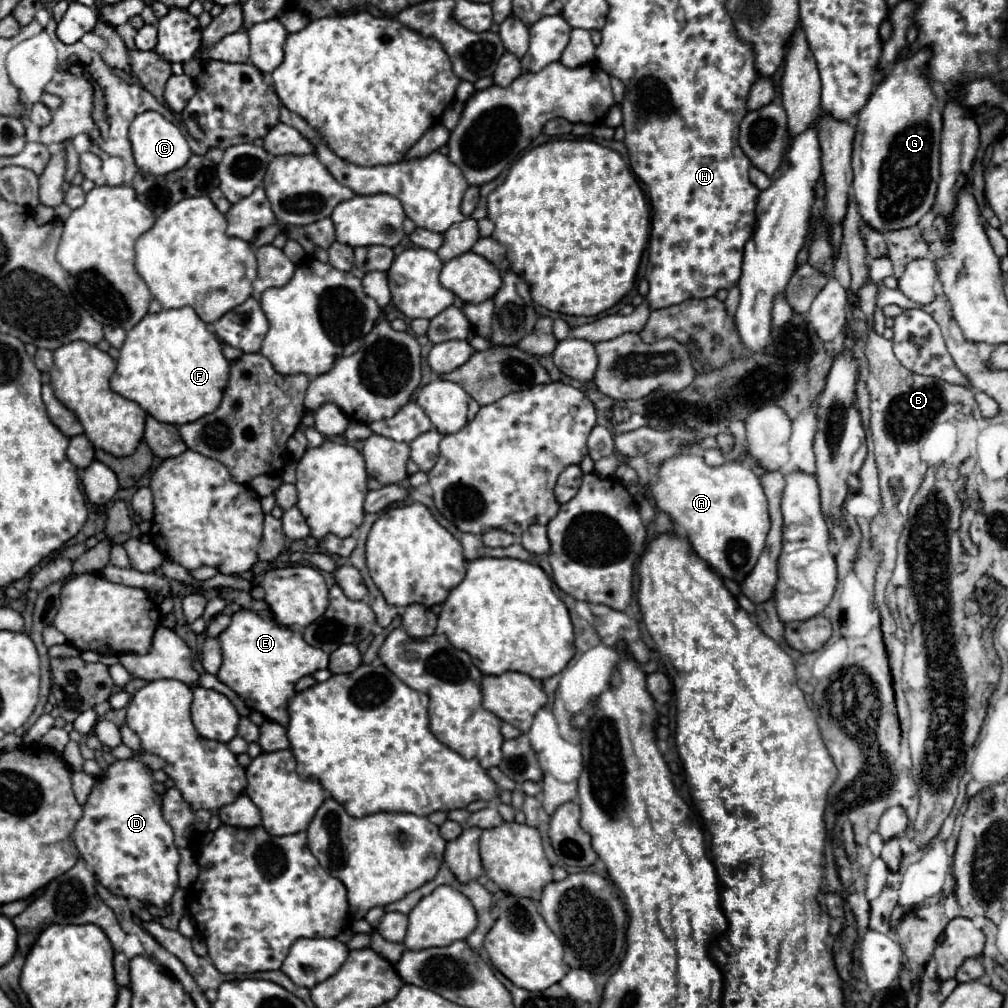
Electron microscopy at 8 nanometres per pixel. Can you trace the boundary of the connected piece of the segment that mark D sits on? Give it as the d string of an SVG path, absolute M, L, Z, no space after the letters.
M131 758L117 760L97 778L83 806L83 818L75 826L73 840L81 858L95 868L99 882L109 892L167 908L177 888L179 852L173 842L173 832L163 820L161 806L155 802L151 784L153 778L141 762Z

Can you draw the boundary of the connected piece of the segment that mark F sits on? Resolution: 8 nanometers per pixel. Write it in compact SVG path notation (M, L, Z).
M191 306L177 310L161 310L159 314L147 314L135 328L127 332L121 348L117 370L111 376L111 390L119 396L137 402L149 416L167 424L187 424L211 414L219 404L229 378L229 362L221 352L219 338L207 328Z

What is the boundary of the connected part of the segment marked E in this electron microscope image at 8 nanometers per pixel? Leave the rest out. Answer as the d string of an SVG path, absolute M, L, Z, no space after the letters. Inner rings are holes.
M239 610L231 616L231 624L219 634L223 664L217 678L227 684L249 710L261 712L267 720L287 726L287 700L295 694L299 678L327 668L329 654L321 648L311 648L299 630L279 626L273 620L263 620L251 610Z

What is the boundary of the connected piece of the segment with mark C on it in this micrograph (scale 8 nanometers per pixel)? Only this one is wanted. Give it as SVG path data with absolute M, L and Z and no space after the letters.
M159 112L139 114L129 126L129 140L133 144L133 156L135 156L137 168L147 174L163 176L173 170L179 170L181 166L185 166L185 162L191 156L189 144L185 140L185 136L181 134L181 130L175 124L171 124L169 120L165 120Z

